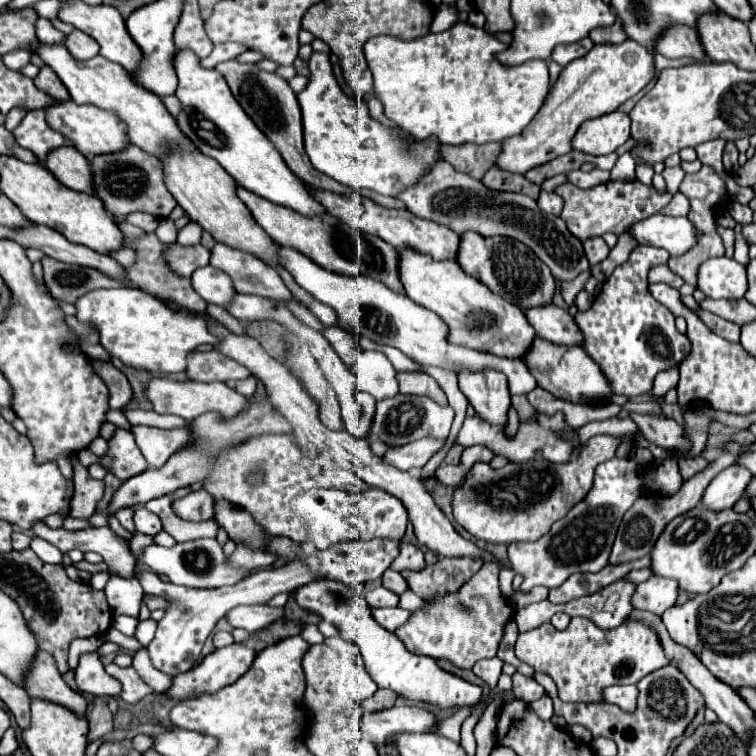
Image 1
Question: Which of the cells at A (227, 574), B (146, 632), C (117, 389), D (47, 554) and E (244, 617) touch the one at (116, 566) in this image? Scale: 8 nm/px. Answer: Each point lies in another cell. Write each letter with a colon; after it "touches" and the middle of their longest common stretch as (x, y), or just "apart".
A: touches (135, 560)
B: apart
C: apart
D: touches (50, 542)
E: apart

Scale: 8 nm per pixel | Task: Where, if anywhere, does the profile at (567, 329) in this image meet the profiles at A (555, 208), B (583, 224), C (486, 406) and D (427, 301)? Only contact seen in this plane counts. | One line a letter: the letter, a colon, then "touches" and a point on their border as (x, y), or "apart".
A: apart
B: apart
C: apart
D: touches (530, 323)

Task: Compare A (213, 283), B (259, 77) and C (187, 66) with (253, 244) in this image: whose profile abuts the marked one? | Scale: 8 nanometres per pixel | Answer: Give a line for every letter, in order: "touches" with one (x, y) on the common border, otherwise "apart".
A: apart
B: apart
C: touches (220, 165)

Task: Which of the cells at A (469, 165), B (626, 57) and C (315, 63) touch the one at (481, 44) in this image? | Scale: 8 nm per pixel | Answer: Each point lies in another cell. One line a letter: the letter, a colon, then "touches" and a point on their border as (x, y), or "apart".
A: touches (470, 142)
B: touches (532, 119)
C: touches (418, 138)

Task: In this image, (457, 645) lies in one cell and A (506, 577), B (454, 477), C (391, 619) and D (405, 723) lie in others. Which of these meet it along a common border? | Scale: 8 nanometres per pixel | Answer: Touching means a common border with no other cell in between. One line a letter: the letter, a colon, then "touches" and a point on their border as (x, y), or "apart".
A: touches (499, 586)
B: apart
C: touches (405, 622)
D: apart

